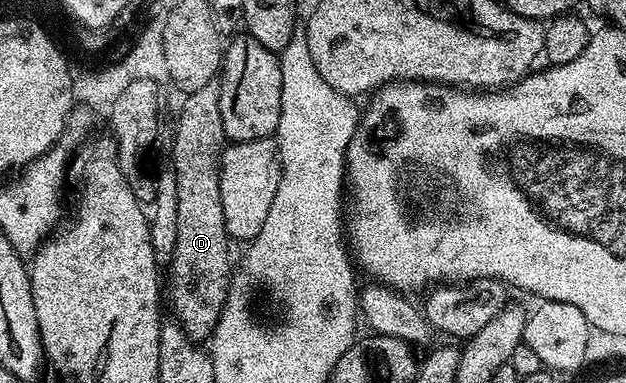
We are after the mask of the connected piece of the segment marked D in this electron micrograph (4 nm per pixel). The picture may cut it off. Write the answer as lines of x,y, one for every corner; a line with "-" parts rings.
218,82
201,85
201,89
190,92
183,103
183,112
175,123
175,136
171,139
171,163
177,189
177,245
169,260
171,284
166,284
165,295
171,298
174,318
190,339
203,341
214,331
221,317
231,283
231,259
227,256
229,236
225,229
225,213
221,209
221,181
219,165
225,146
221,125
221,105

